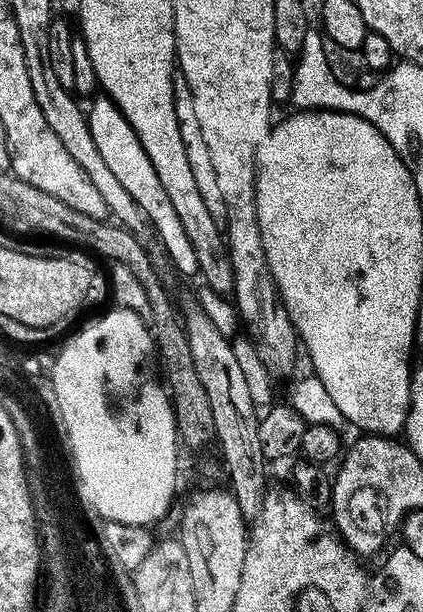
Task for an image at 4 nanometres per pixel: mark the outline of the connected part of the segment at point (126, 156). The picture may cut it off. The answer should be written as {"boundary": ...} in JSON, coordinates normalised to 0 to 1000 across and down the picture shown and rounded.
{"boundary":[[[225,158],[210,173],[208,198],[217,229],[227,234],[227,248],[236,248],[246,268],[255,268],[255,276],[272,284],[274,294],[284,294],[288,306],[312,314],[312,327],[322,327],[322,333],[343,346],[345,358],[355,363],[369,389],[374,382],[376,392],[383,394],[404,431],[435,453],[461,453],[468,448],[468,426],[463,412],[454,407],[454,392],[444,392],[444,379],[435,379],[435,366],[426,366],[426,353],[416,353],[416,340],[407,340],[407,327],[397,327],[397,314],[388,314],[378,302],[369,275],[359,261],[350,261],[350,248],[340,248],[312,203],[303,203],[303,196],[262,160]]]}

